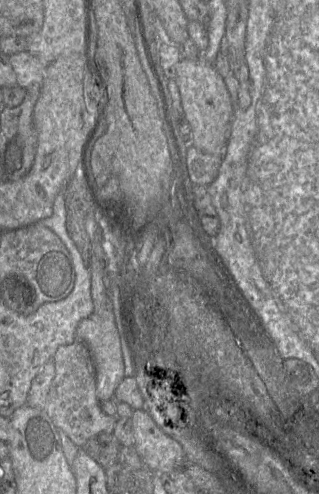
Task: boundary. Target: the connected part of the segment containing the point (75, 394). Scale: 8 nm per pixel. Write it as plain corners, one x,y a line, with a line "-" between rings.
78,340
60,346
52,360
55,364
55,377
49,389
45,411
54,425
79,448
101,433
113,434
118,417
105,414
99,407
96,369
87,346

